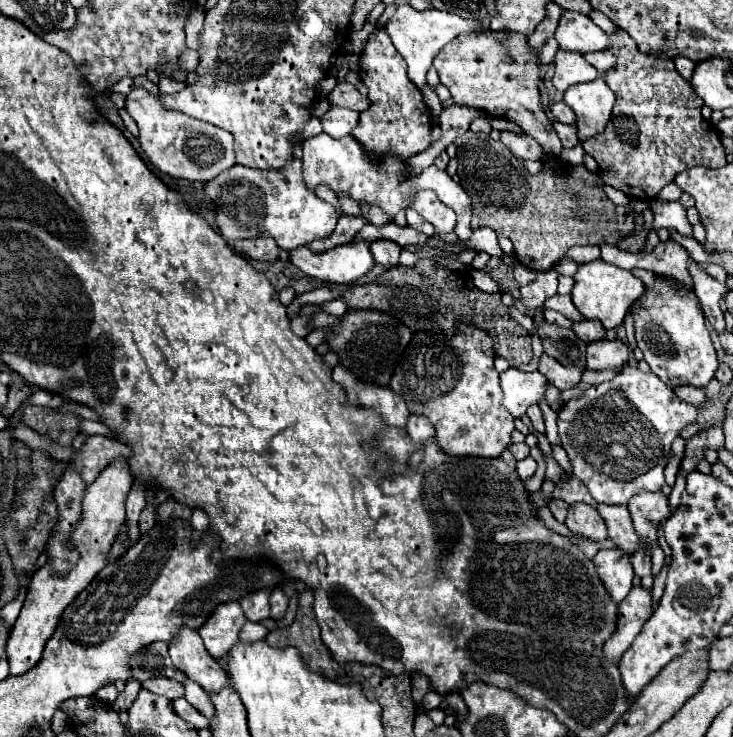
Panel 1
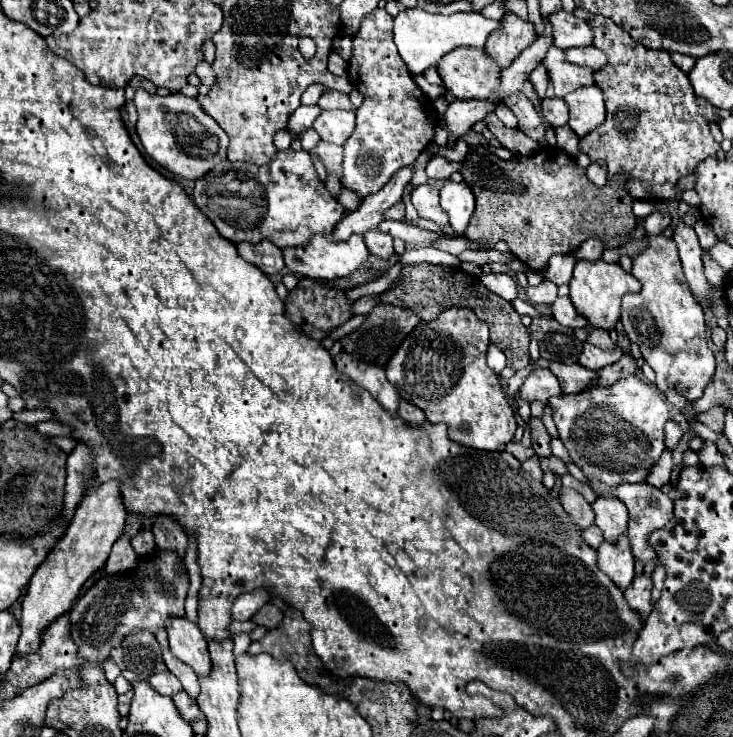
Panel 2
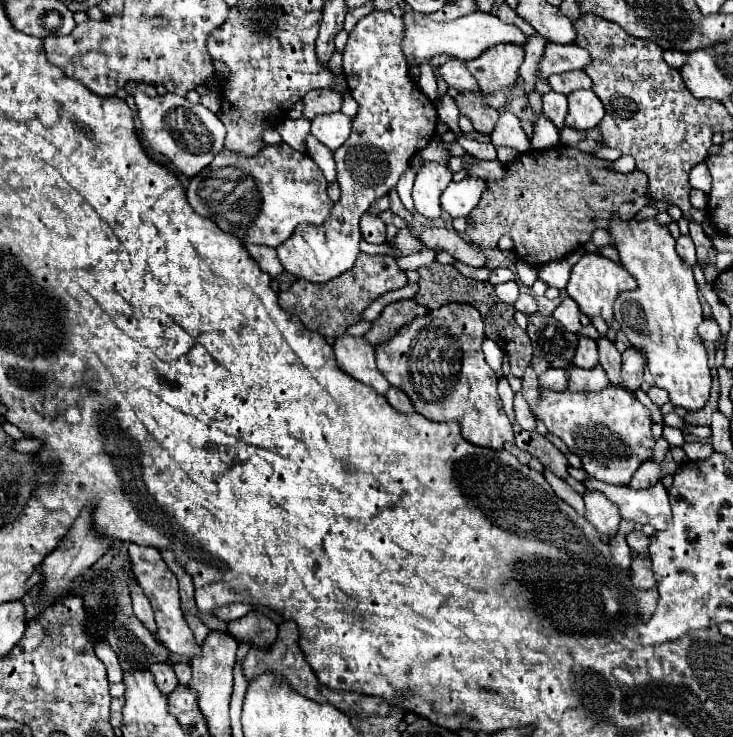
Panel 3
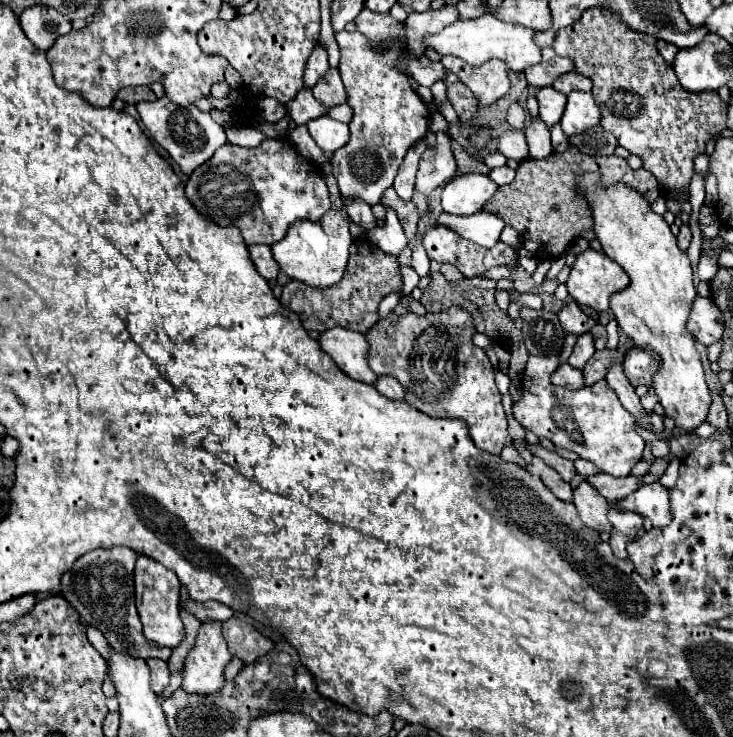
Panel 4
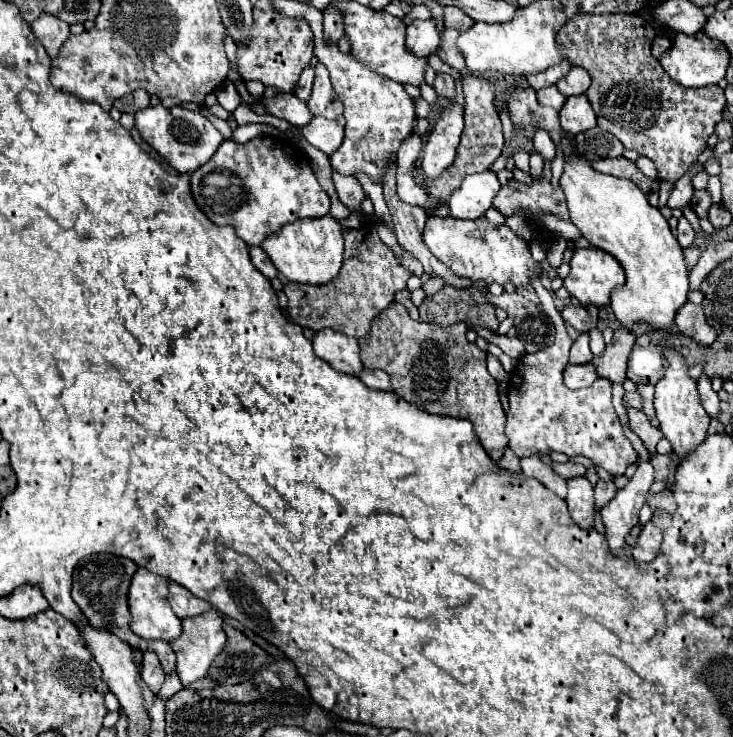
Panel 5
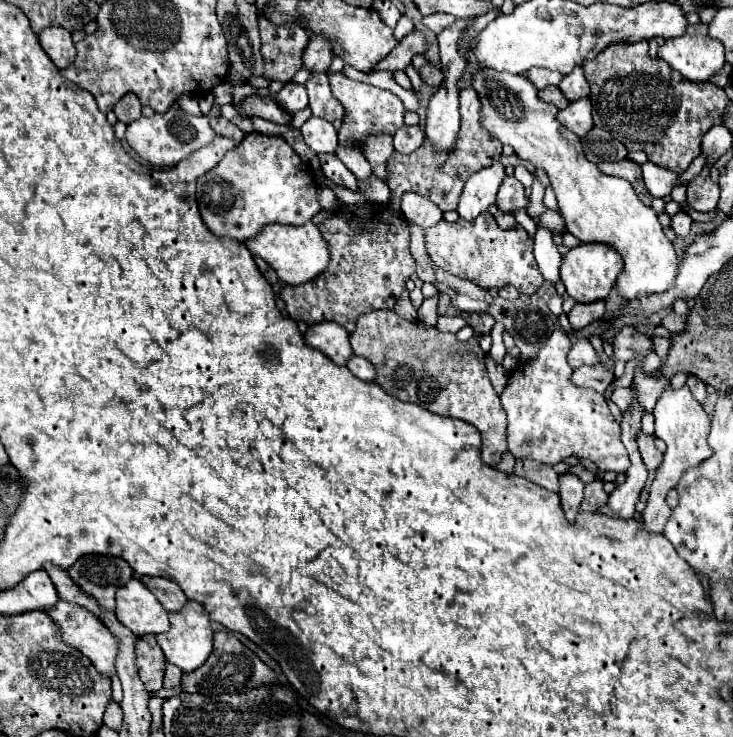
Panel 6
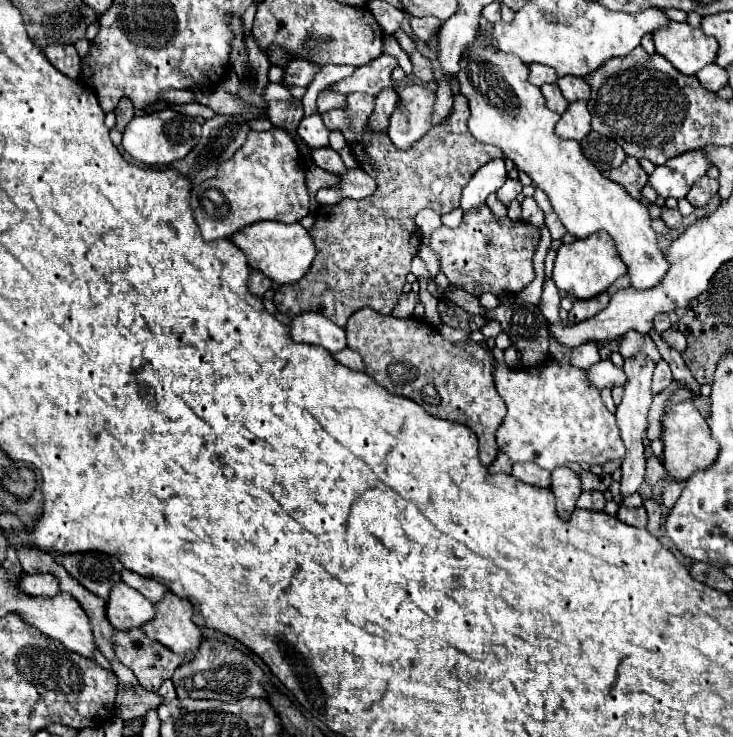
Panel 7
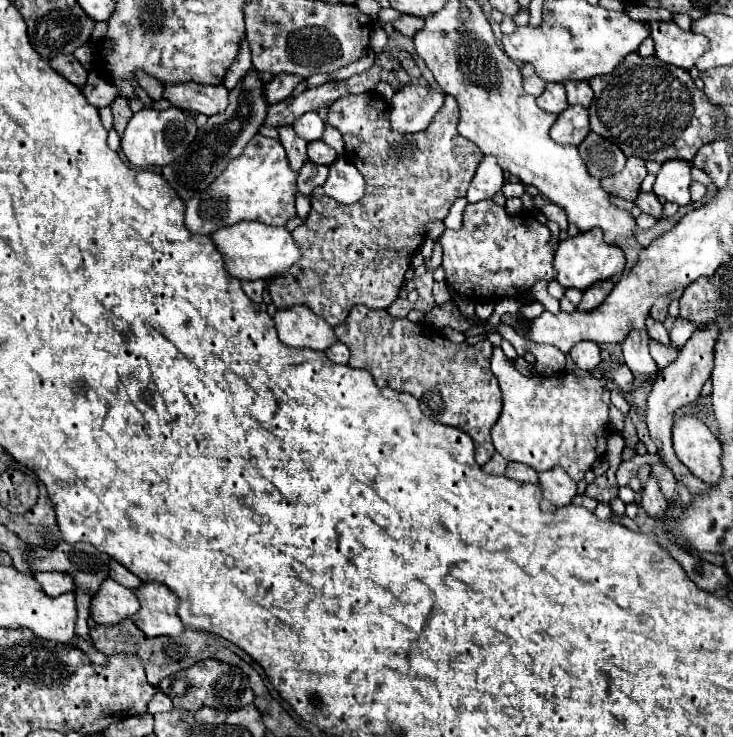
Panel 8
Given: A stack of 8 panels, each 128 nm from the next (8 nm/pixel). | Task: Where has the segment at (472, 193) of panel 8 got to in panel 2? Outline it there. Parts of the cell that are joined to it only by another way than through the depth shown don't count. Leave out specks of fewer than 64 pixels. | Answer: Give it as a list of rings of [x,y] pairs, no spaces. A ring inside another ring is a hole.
[[[446,180],[444,188],[440,190],[440,206],[450,218],[450,226],[456,236],[464,236],[466,224],[474,212],[474,194],[466,182],[452,182]]]

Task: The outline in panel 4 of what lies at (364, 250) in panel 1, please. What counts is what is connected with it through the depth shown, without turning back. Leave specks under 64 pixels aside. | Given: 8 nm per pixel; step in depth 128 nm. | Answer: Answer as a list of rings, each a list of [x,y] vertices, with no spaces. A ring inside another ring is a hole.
[[[338,32],[336,42],[340,48],[338,72],[348,94],[348,106],[354,110],[350,120],[350,140],[338,148],[330,162],[334,178],[344,196],[358,196],[368,204],[380,202],[386,188],[392,186],[398,166],[402,164],[408,148],[424,138],[428,130],[430,110],[412,90],[408,78],[396,70],[400,58],[398,44],[378,52],[360,32]],[[328,210],[318,222],[298,220],[286,232],[286,236],[276,242],[272,248],[274,260],[278,262],[280,270],[288,274],[288,278],[304,282],[308,286],[332,286],[336,284],[346,268],[348,262],[348,248],[352,244],[352,236],[346,222],[346,210]]]

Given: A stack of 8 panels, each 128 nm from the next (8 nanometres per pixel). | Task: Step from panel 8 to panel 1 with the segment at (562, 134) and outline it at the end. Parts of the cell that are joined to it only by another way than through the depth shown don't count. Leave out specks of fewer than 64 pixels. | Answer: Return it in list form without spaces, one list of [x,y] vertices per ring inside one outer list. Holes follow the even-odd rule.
[[[596,78],[594,82],[568,88],[564,102],[574,110],[578,138],[584,142],[606,128],[614,106],[614,92],[602,78]]]

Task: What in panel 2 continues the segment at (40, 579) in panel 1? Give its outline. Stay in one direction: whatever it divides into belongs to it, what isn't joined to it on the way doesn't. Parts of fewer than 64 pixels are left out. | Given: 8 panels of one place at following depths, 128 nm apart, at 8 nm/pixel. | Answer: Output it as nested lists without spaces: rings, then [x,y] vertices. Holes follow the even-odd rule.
[[[116,480],[100,484],[98,490],[82,498],[66,534],[56,542],[56,546],[50,550],[46,560],[38,566],[38,570],[34,572],[28,584],[26,596],[22,600],[22,620],[20,620],[22,636],[18,642],[18,654],[34,652],[40,644],[40,636],[44,628],[52,620],[56,620],[56,616],[72,608],[72,604],[80,594],[82,584],[92,576],[92,572],[96,572],[96,568],[102,568],[102,564],[106,562],[114,542],[122,534],[124,520],[126,520],[126,512],[122,508],[122,498]]]

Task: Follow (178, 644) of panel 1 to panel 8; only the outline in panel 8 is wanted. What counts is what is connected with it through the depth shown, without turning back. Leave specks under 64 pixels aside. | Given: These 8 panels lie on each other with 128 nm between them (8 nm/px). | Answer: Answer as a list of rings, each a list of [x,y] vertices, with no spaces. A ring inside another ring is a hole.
[[[110,578],[100,584],[90,602],[90,616],[96,624],[116,624],[134,616],[136,610],[140,610],[140,602],[136,600],[134,592],[118,582],[112,582]]]

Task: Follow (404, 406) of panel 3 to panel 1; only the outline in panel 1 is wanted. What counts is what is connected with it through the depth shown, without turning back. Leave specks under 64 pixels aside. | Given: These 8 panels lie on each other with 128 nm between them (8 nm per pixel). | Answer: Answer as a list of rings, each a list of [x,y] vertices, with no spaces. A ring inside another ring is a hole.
[[[410,414],[408,424],[406,424],[406,432],[410,434],[410,438],[416,444],[424,444],[430,436],[434,436],[434,426],[430,424],[428,418],[418,416],[418,414]]]

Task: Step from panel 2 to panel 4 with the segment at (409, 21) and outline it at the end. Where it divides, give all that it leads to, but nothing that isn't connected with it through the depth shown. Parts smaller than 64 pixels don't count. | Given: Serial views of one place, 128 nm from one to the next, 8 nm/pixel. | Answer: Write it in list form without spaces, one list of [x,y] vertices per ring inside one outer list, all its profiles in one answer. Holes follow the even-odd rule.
[[[480,16],[476,20],[460,20],[452,26],[444,28],[440,34],[428,38],[428,46],[432,46],[438,54],[450,54],[464,60],[470,66],[480,66],[488,60],[502,60],[512,72],[522,72],[540,62],[542,50],[534,42],[534,30],[524,28],[520,24],[506,24],[496,20],[494,16]]]

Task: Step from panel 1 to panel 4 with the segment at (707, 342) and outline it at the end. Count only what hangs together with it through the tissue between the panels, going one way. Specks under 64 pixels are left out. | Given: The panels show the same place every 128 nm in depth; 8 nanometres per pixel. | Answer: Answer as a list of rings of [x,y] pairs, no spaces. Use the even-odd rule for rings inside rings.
[[[584,172],[576,178],[576,190],[584,196],[588,206],[592,208],[592,222],[594,222],[594,232],[596,238],[602,244],[604,254],[608,254],[612,260],[616,260],[624,272],[630,276],[630,284],[622,290],[616,292],[610,298],[610,310],[614,312],[614,318],[618,326],[632,338],[636,346],[650,346],[656,354],[662,358],[662,368],[654,376],[654,394],[658,396],[664,416],[674,420],[674,426],[682,434],[694,432],[708,416],[710,408],[710,396],[708,396],[708,386],[700,362],[700,354],[694,348],[694,336],[688,332],[686,322],[688,314],[692,308],[692,302],[696,298],[696,288],[692,282],[692,268],[686,252],[682,252],[676,246],[676,236],[670,232],[670,226],[662,216],[652,212],[650,204],[644,200],[640,192],[630,188],[628,184],[612,184],[604,186],[602,176],[598,172]]]

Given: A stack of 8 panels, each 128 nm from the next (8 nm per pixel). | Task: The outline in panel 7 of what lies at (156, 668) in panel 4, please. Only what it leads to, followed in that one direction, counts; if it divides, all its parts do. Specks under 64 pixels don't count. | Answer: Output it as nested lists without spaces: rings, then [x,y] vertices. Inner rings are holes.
[[[140,628],[114,630],[112,642],[116,658],[136,674],[142,688],[152,692],[186,660],[186,656],[178,656],[164,644],[150,640]]]

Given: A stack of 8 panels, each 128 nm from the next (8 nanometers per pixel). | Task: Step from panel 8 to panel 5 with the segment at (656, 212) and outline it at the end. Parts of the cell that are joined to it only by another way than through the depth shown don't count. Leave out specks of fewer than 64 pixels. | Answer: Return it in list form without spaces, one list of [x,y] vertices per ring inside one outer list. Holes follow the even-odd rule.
[[[682,216],[680,220],[678,220],[678,242],[680,242],[680,246],[682,248],[688,248],[690,244],[692,244],[692,240],[694,240],[694,236],[696,236],[696,232],[692,230],[692,226],[690,226],[690,222]]]

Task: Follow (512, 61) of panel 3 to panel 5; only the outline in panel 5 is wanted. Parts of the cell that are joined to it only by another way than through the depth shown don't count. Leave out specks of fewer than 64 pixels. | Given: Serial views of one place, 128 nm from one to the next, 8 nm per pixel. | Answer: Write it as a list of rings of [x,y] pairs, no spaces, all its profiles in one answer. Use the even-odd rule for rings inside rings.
[[[466,76],[466,78],[462,78],[462,90],[464,90],[464,100],[466,100],[466,104],[464,104],[464,130],[462,130],[462,140],[460,140],[454,164],[434,180],[424,180],[422,172],[414,170],[416,184],[426,188],[428,194],[438,198],[442,204],[448,204],[452,192],[460,188],[464,176],[488,170],[492,166],[492,162],[502,154],[502,148],[504,148],[502,124],[500,124],[498,112],[494,108],[494,86],[488,84],[484,78]]]

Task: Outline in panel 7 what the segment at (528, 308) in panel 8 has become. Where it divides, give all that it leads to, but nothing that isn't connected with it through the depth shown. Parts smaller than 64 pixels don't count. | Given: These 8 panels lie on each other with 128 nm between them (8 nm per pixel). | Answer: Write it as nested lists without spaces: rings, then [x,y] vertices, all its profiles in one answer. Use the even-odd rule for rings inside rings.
[[[552,280],[544,282],[544,290],[542,290],[542,300],[540,300],[540,312],[548,318],[548,322],[558,322],[558,310],[560,310],[560,296],[558,296],[558,288]]]

